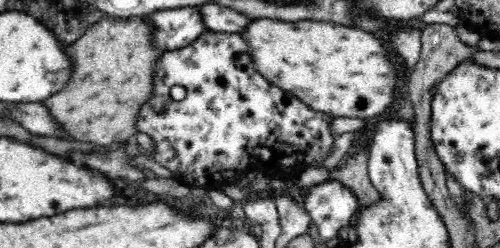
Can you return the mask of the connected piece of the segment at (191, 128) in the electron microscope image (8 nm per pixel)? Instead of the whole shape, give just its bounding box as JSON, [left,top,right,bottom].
[138,32,336,192]

